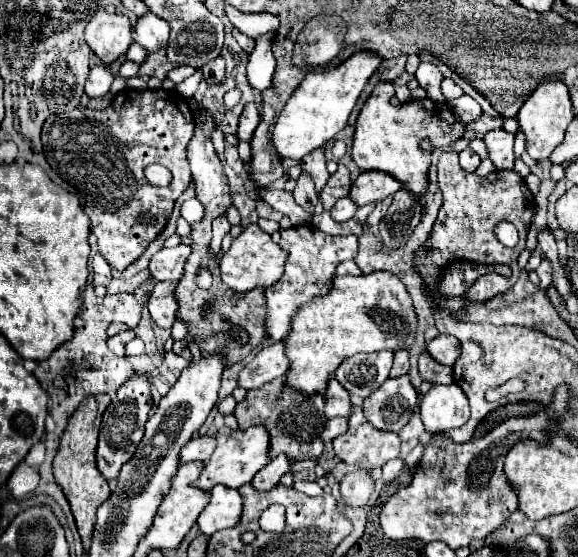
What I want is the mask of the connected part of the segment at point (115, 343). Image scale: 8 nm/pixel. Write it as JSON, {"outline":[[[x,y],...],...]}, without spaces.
{"outline":[[[127,329],[127,331],[121,331],[121,333],[115,335],[115,337],[109,337],[107,345],[109,345],[109,349],[111,349],[115,355],[123,357],[123,355],[125,355],[125,345],[127,345],[131,339],[133,339],[133,335],[131,335],[129,329]]]}

